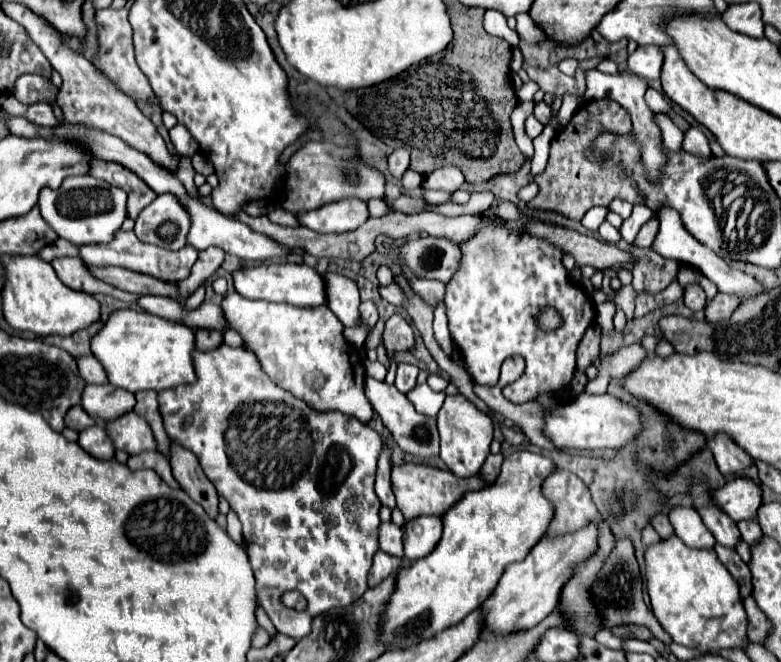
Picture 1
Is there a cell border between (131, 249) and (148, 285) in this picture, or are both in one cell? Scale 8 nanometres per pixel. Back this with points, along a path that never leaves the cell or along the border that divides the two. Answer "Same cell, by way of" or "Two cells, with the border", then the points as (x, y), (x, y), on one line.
Two cells, with the border (89, 265), (93, 265), (93, 267), (113, 266), (127, 268), (133, 272), (139, 272), (139, 274), (153, 276), (164, 282), (177, 283)

